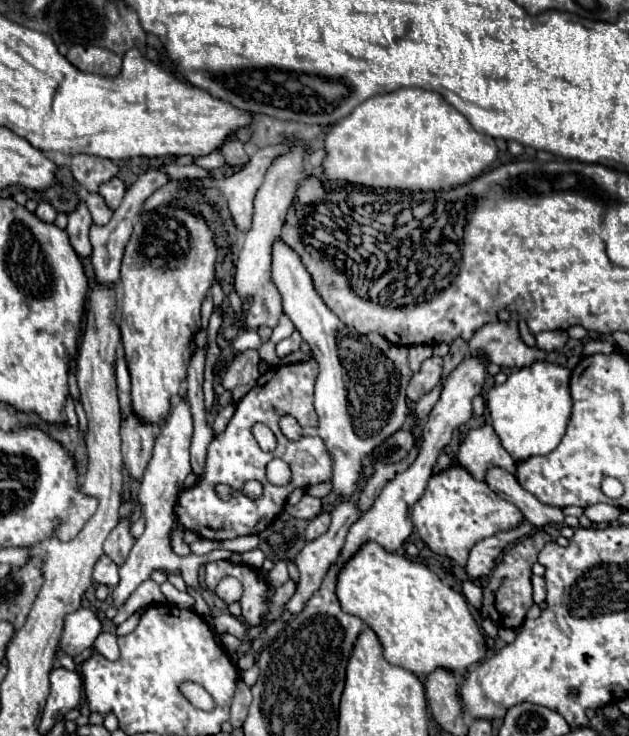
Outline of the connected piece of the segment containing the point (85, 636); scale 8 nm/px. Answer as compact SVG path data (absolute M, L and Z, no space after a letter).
M81 607L79 611L71 613L65 619L65 629L63 629L59 647L67 655L75 657L81 651L93 647L93 643L95 643L99 633L101 633L101 621L99 621L99 617L91 609Z

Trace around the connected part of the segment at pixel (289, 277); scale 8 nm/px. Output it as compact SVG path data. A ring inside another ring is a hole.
M281 237L273 243L271 261L271 281L283 299L283 311L289 315L301 337L311 345L311 353L319 363L315 383L315 411L319 415L319 425L313 433L323 439L331 455L333 493L351 497L361 479L363 459L405 425L409 413L405 387L413 375L407 365L407 347L391 345L383 351L353 327L349 329L325 305L301 257Z

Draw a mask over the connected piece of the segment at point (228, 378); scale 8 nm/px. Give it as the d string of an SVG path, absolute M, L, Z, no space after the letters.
M247 349L239 355L235 355L233 363L227 367L223 379L221 379L221 385L231 393L231 399L233 399L233 405L241 401L241 397L253 389L253 385L257 383L259 379L259 369L257 369L257 363L259 363L259 355L255 349Z

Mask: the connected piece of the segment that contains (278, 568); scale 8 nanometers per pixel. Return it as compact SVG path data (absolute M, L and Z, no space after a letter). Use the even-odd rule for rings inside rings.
M275 563L273 571L267 577L267 581L269 581L271 587L281 587L287 579L289 579L289 573L287 573L287 565L285 563Z

